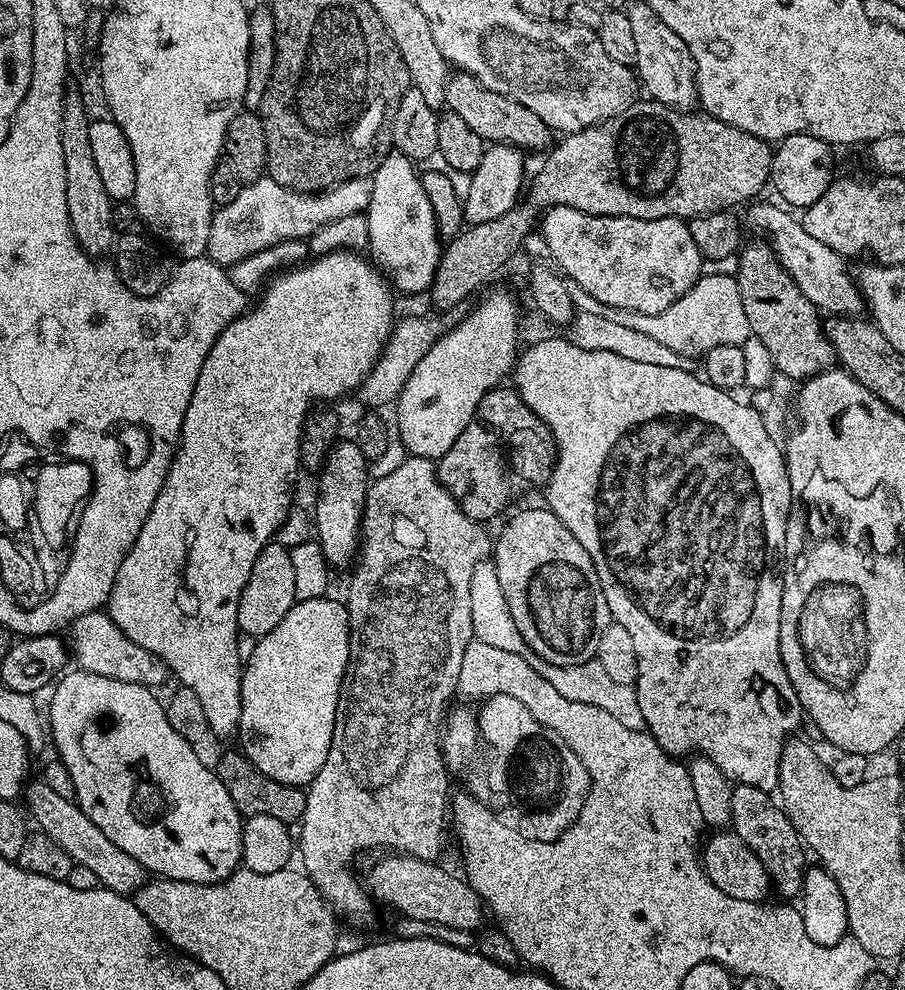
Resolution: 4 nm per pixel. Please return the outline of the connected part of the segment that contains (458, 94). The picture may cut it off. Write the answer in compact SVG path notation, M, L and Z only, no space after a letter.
M457 71L449 75L448 84L444 87L444 103L447 111L458 114L458 118L465 120L470 130L474 130L474 134L478 134L485 142L510 144L521 150L547 149L553 143L552 129L542 122L542 118L538 118L538 114L534 114L534 110L526 110L526 106L514 102L510 97L482 86L482 82L478 82L478 78L469 72Z

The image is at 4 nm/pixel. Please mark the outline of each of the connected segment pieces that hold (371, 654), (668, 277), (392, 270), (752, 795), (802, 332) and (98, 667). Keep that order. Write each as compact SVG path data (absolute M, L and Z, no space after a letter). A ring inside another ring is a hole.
M409 456L398 466L398 470L386 474L386 478L372 480L368 486L368 493L364 499L364 517L360 519L360 538L358 541L358 559L351 569L352 581L348 584L348 665L344 671L344 680L340 683L340 697L336 707L336 721L334 734L330 742L330 750L326 754L326 762L322 770L306 788L306 806L304 815L299 821L298 832L298 860L301 860L303 871L314 882L314 886L324 895L325 900L332 905L337 917L353 920L360 924L372 916L372 904L365 885L352 873L352 863L359 852L367 848L376 850L391 850L396 854L413 856L419 860L437 859L440 847L444 844L444 828L446 832L446 809L450 804L448 792L448 775L450 769L444 763L444 749L442 747L442 729L446 724L448 703L452 695L457 695L458 670L462 670L462 654L466 654L466 646L472 641L472 619L470 618L470 578L474 578L474 566L480 560L489 559L494 548L494 540L488 537L487 527L478 521L472 521L463 513L454 502L452 495L440 485L436 477L436 466L433 461L417 456Z
M556 206L543 213L542 228L543 224L544 240L548 243L549 254L556 259L555 267L571 283L582 286L586 294L607 308L658 314L690 291L702 275L702 257L698 246L694 246L694 238L690 238L687 223L673 216L653 220L629 216L591 216L570 206Z
M392 150L370 177L372 193L370 194L370 206L366 213L369 224L369 240L366 248L368 252L372 251L371 259L378 265L380 271L386 274L391 287L397 293L427 293L432 287L432 279L436 277L442 253L442 235L440 229L437 228L434 207L426 196L420 181L421 173L416 168L417 165L413 161L405 158L402 153Z
M736 784L732 789L730 810L731 831L735 832L738 838L742 838L742 842L746 842L746 846L754 850L762 866L766 866L768 879L772 881L775 891L780 891L784 896L799 897L804 886L806 848L796 832L796 827L788 821L783 807L761 788L749 784Z
M745 243L741 247L738 253L738 261L740 265L734 269L734 275L738 282L738 290L742 294L742 310L746 310L746 322L750 322L750 330L753 336L757 336L758 339L768 350L770 350L770 358L774 358L774 364L776 366L777 373L782 377L789 376L790 379L796 380L795 382L803 382L810 379L811 376L816 376L819 372L827 372L837 363L836 351L832 349L832 343L828 341L828 333L822 327L822 320L820 324L821 313L818 311L816 305L810 302L810 298L806 298L802 294L802 290L798 290L798 286L794 282L794 278L784 269L781 264L777 261L775 252L772 251L771 247L767 243L764 244L748 244Z
M107 611L79 613L71 621L70 628L70 652L83 671L102 674L106 678L118 678L118 682L144 684L153 690L159 689L158 686L164 679L169 679L170 673L164 663L154 654L150 654L150 650L142 650L138 642L130 642L130 638L126 638L126 634L122 634L122 630L118 630L116 623L108 617Z

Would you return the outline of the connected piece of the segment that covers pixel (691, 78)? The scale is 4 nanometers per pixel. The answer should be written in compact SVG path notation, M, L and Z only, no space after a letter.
M646 2L627 5L626 11L630 18L630 27L634 34L636 47L636 62L634 71L649 97L681 110L692 110L697 107L698 97L696 94L696 67L690 58L690 50L654 10Z

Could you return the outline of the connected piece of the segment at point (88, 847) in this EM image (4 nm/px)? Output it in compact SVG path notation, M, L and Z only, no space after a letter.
M43 779L34 780L26 788L26 812L31 823L36 823L35 827L39 831L54 838L54 842L58 842L58 846L62 846L62 850L70 854L73 864L81 864L93 871L101 888L109 888L126 897L131 897L138 891L146 882L144 867L134 858L130 858L126 850L114 846L114 842L110 842L110 838L106 838L106 834L102 834L102 830L98 830L98 826L94 826L90 818L86 818L86 814L76 804L75 799L67 800L62 798L62 794L54 794L54 790L50 790L50 786L45 784Z

